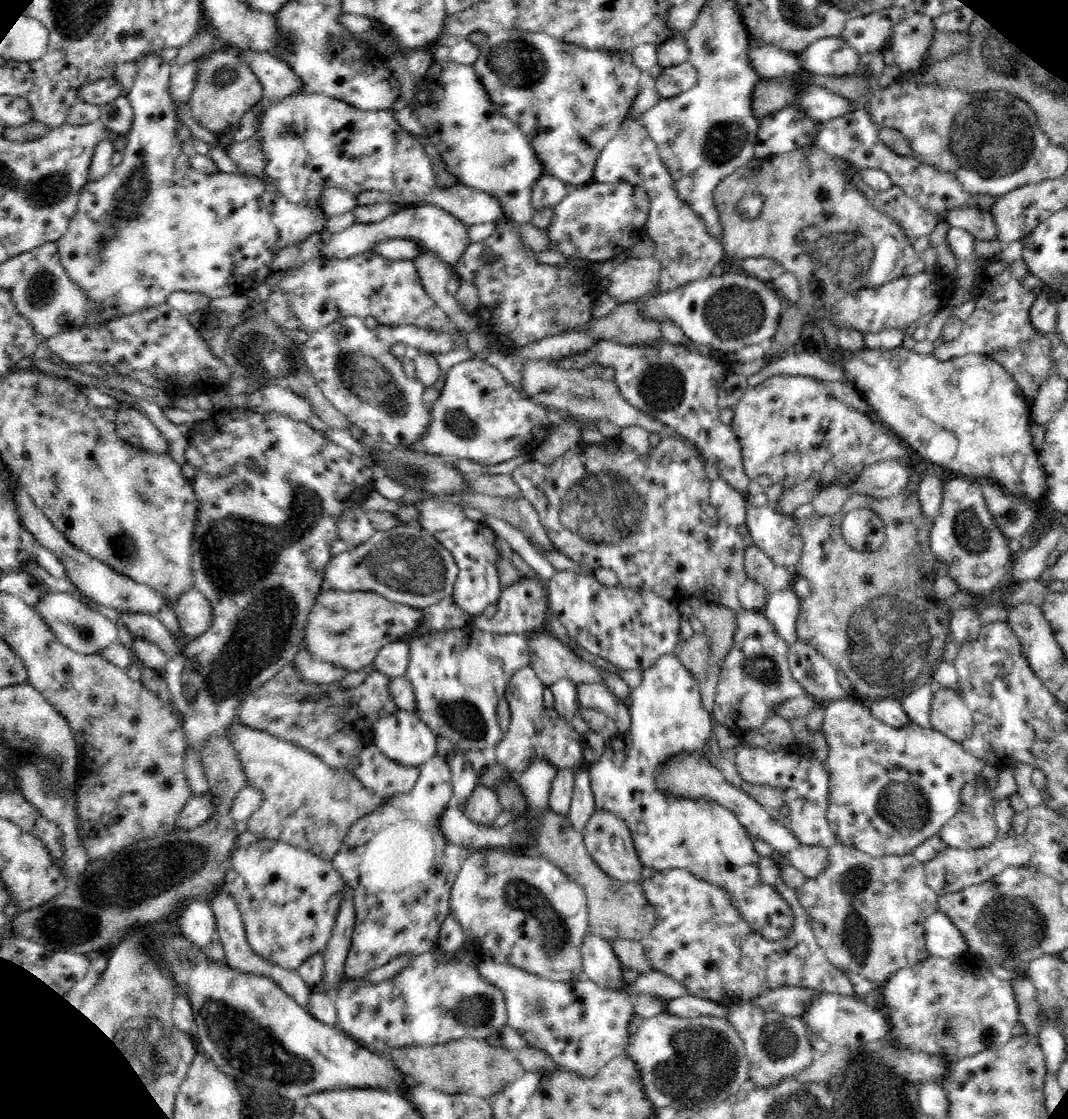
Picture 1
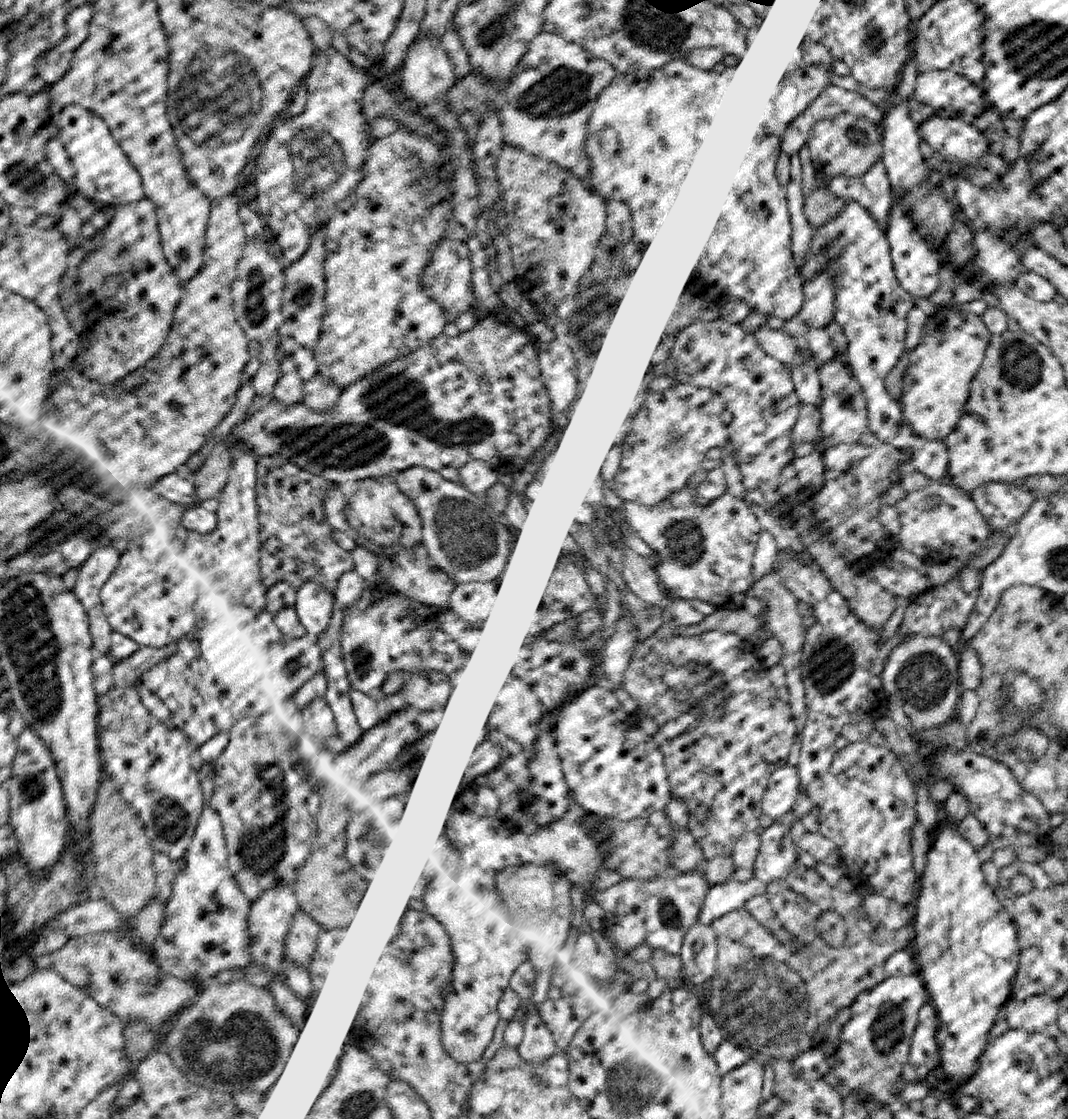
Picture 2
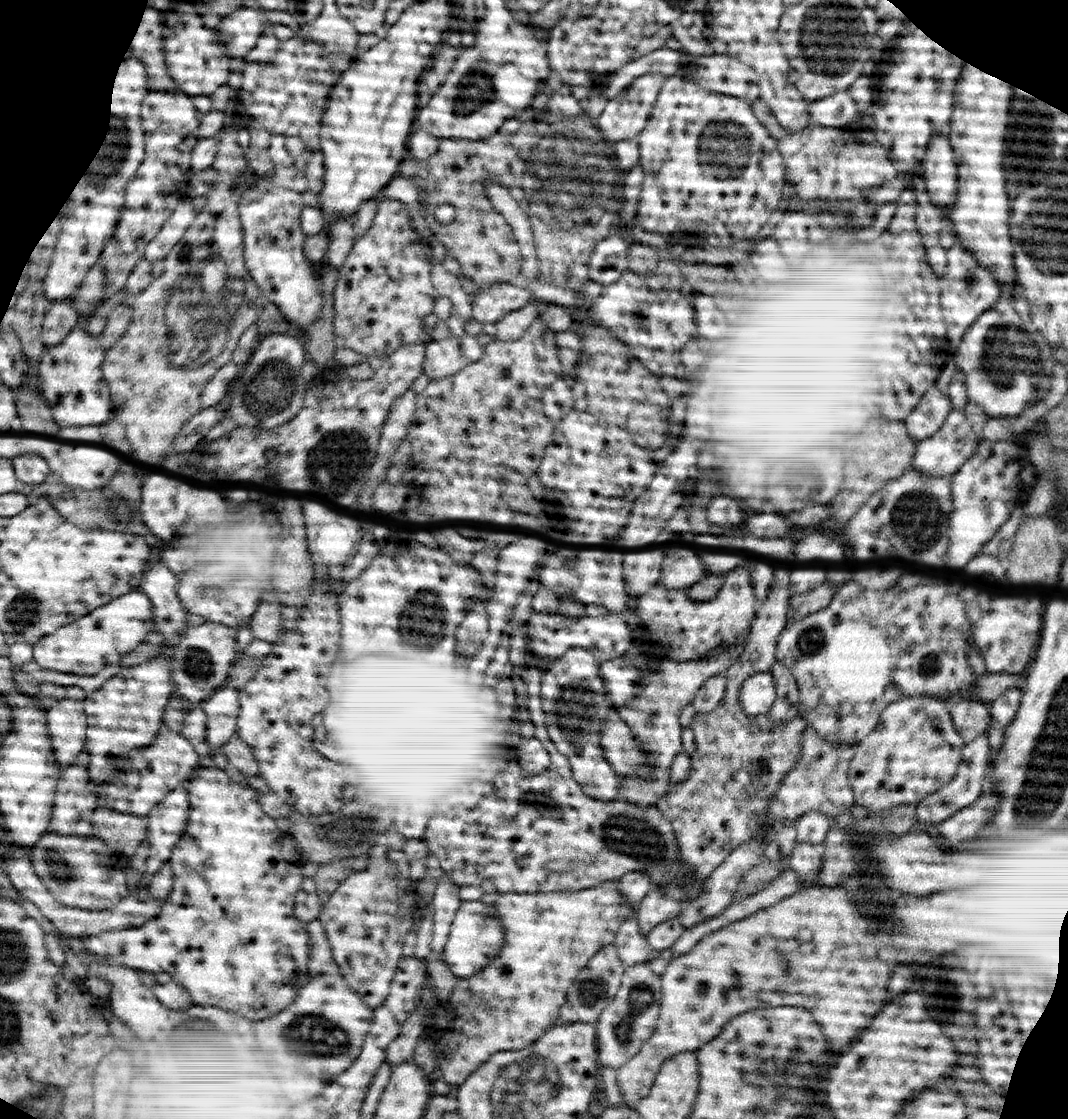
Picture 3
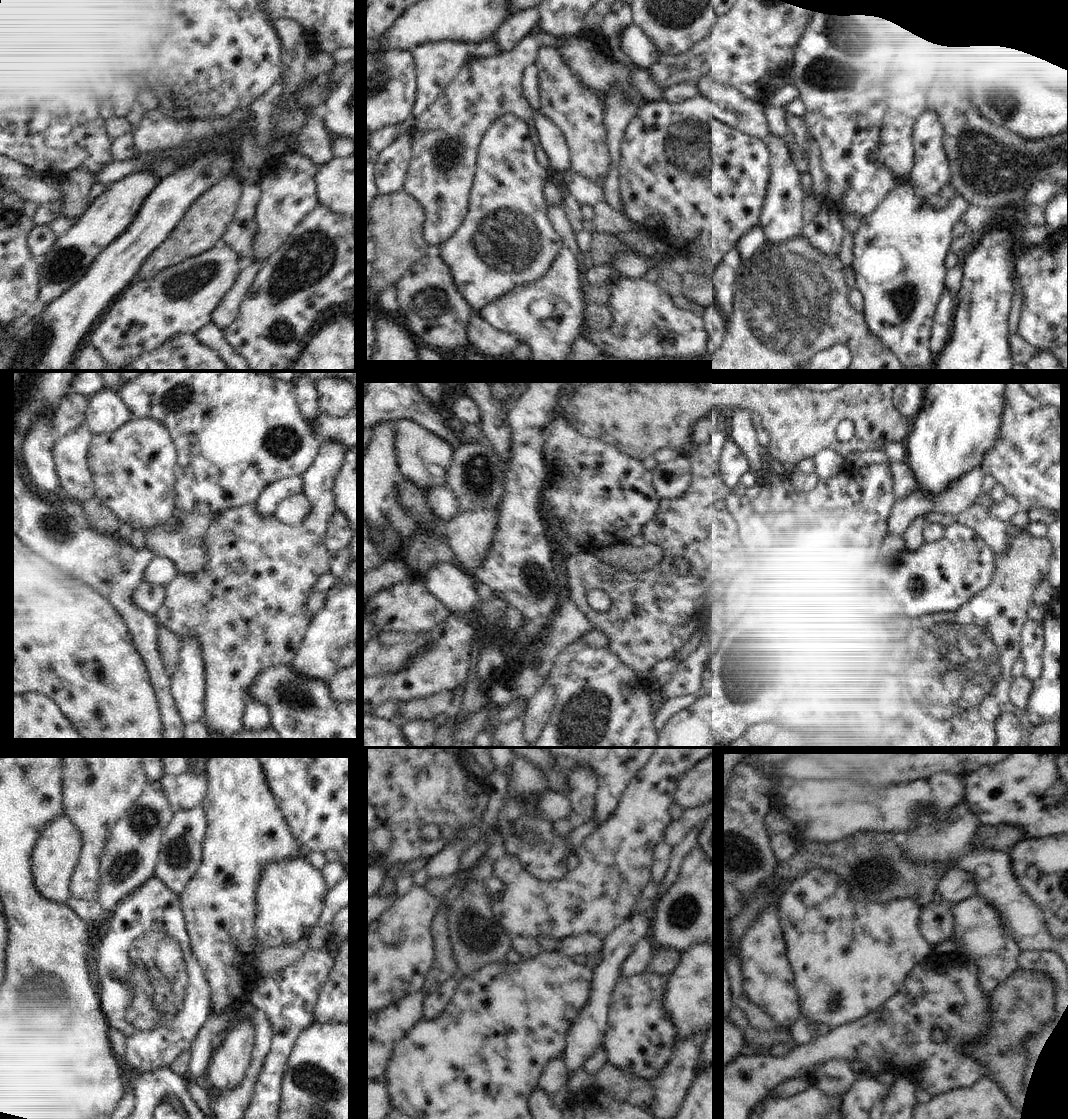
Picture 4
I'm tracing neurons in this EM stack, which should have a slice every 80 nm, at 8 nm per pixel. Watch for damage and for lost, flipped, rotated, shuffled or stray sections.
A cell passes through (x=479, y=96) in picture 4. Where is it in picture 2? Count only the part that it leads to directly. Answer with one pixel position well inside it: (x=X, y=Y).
(x=400, y=989)

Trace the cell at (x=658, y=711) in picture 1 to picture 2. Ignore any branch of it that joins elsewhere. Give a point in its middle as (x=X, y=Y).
(x=489, y=939)

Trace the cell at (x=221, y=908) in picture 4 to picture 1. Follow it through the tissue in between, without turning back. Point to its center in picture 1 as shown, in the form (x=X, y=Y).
(x=131, y=510)

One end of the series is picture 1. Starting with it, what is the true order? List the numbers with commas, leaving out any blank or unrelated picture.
1, 2, 3, 4

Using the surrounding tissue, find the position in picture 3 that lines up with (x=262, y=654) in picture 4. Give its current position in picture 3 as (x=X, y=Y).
(x=681, y=828)

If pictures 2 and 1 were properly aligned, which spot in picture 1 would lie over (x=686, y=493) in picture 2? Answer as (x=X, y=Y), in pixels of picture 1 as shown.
(x=418, y=396)

